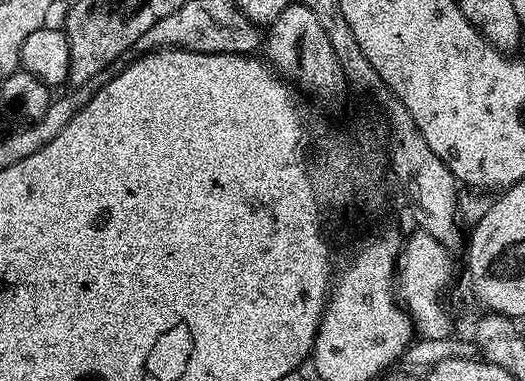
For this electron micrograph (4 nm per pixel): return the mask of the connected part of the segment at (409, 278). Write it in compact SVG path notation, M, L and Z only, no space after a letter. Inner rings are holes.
M414 231L409 238L405 238L402 251L398 254L396 262L396 292L399 302L404 306L410 315L410 320L414 323L414 328L420 334L421 340L444 339L453 334L454 321L450 318L450 313L446 310L446 305L442 302L442 292L446 289L446 284L450 281L450 257L451 250L445 249L432 235L421 231Z

